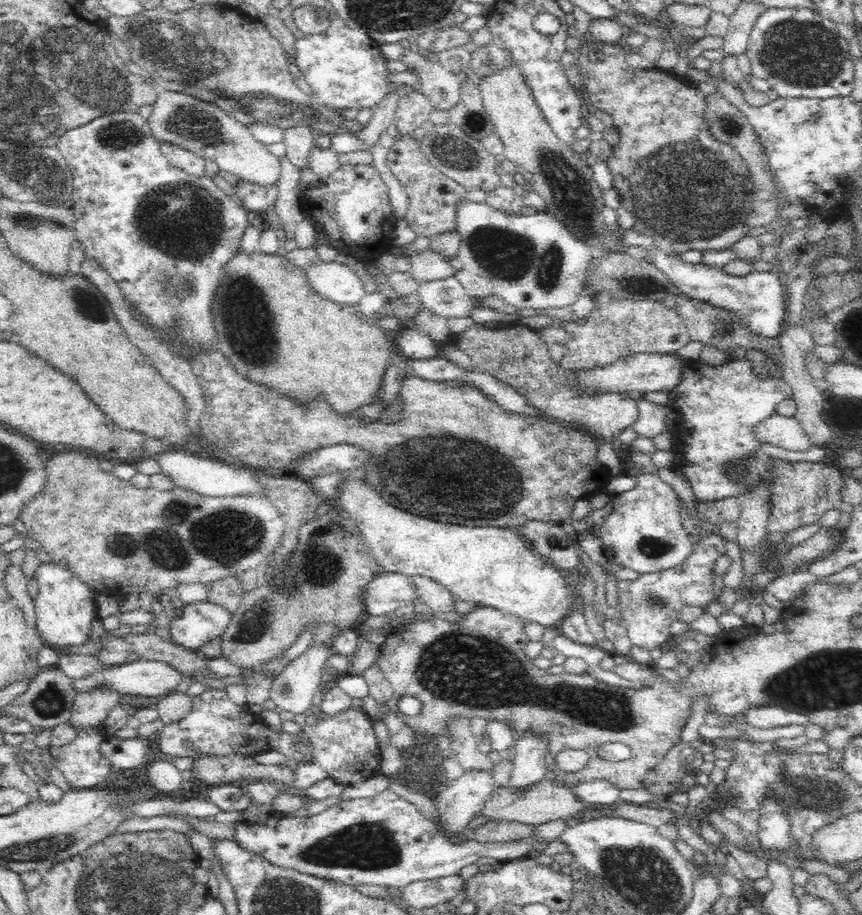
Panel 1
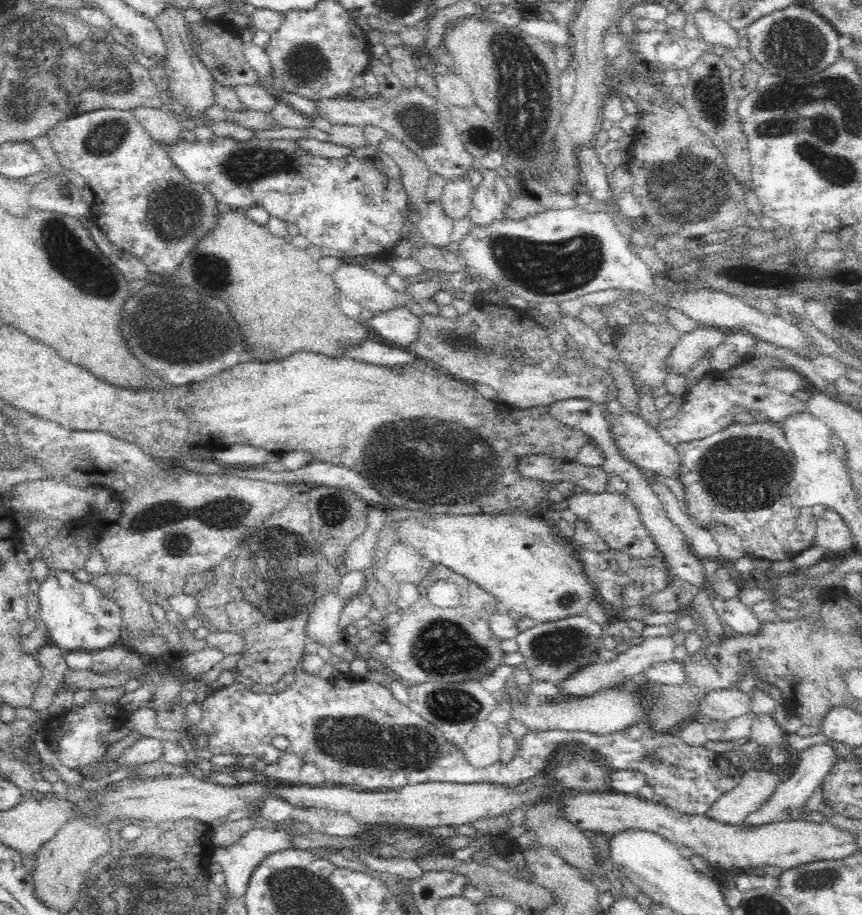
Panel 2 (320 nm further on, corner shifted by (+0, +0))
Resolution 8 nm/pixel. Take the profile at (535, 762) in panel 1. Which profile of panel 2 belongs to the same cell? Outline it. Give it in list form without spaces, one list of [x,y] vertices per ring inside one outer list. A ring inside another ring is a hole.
[[[670,634],[648,637],[639,645],[632,645],[630,649],[620,653],[614,660],[610,660],[610,662],[597,661],[592,662],[592,664],[586,664],[584,668],[572,674],[570,678],[566,678],[566,680],[562,680],[562,682],[558,682],[556,685],[560,687],[560,691],[566,697],[587,697],[602,689],[621,685],[626,679],[634,678],[636,674],[652,668],[656,663],[674,661],[673,652],[676,646]]]

